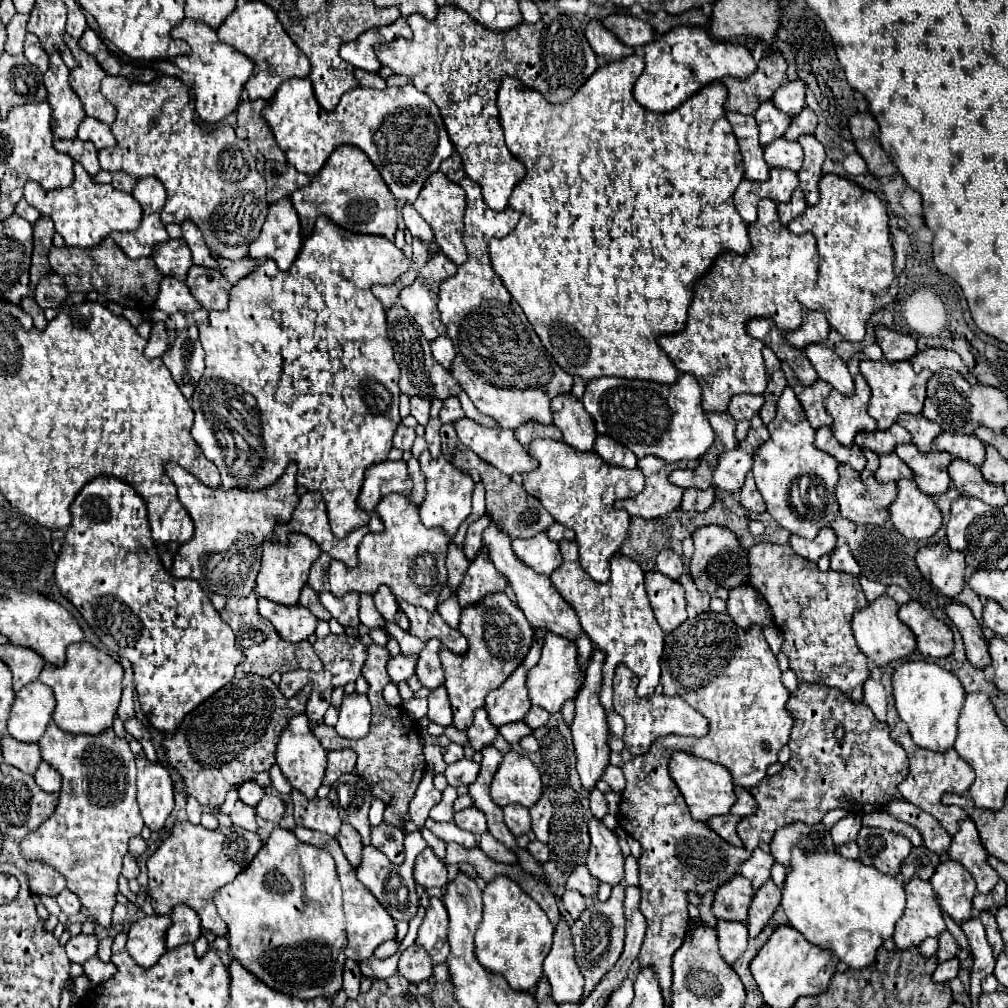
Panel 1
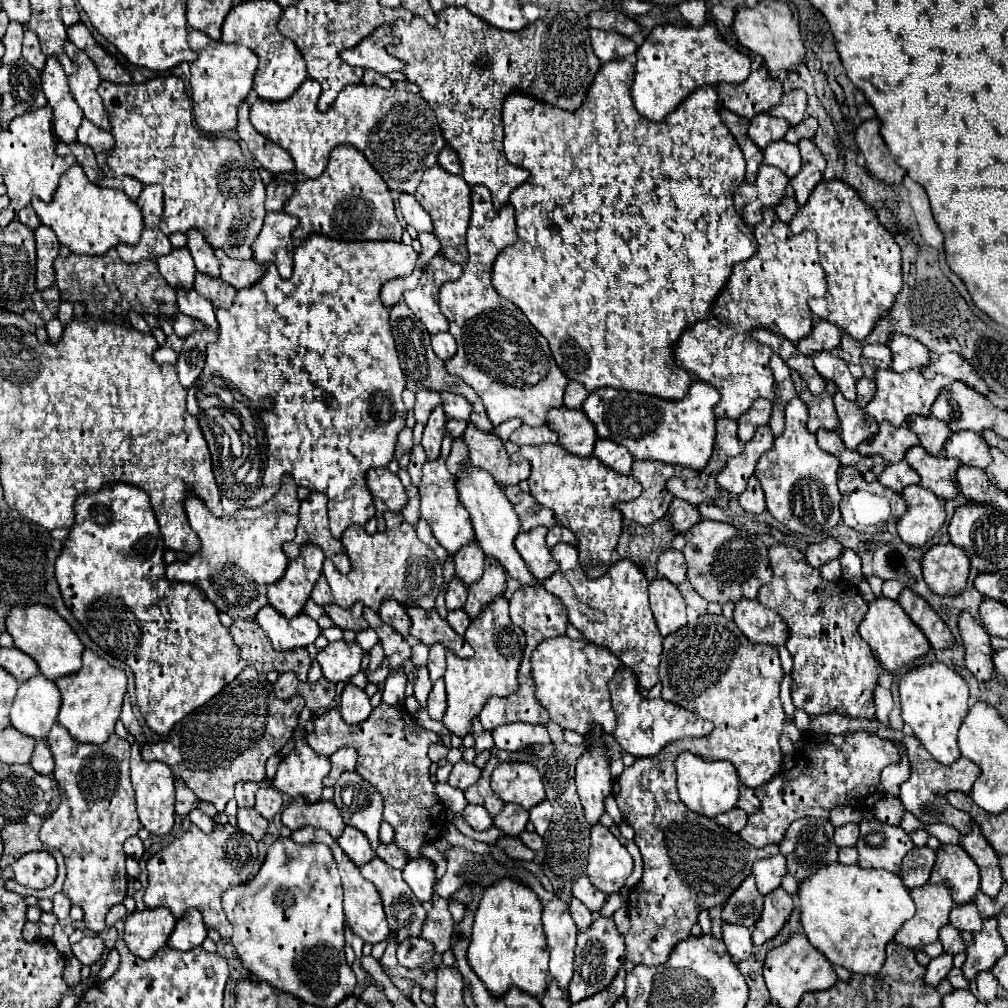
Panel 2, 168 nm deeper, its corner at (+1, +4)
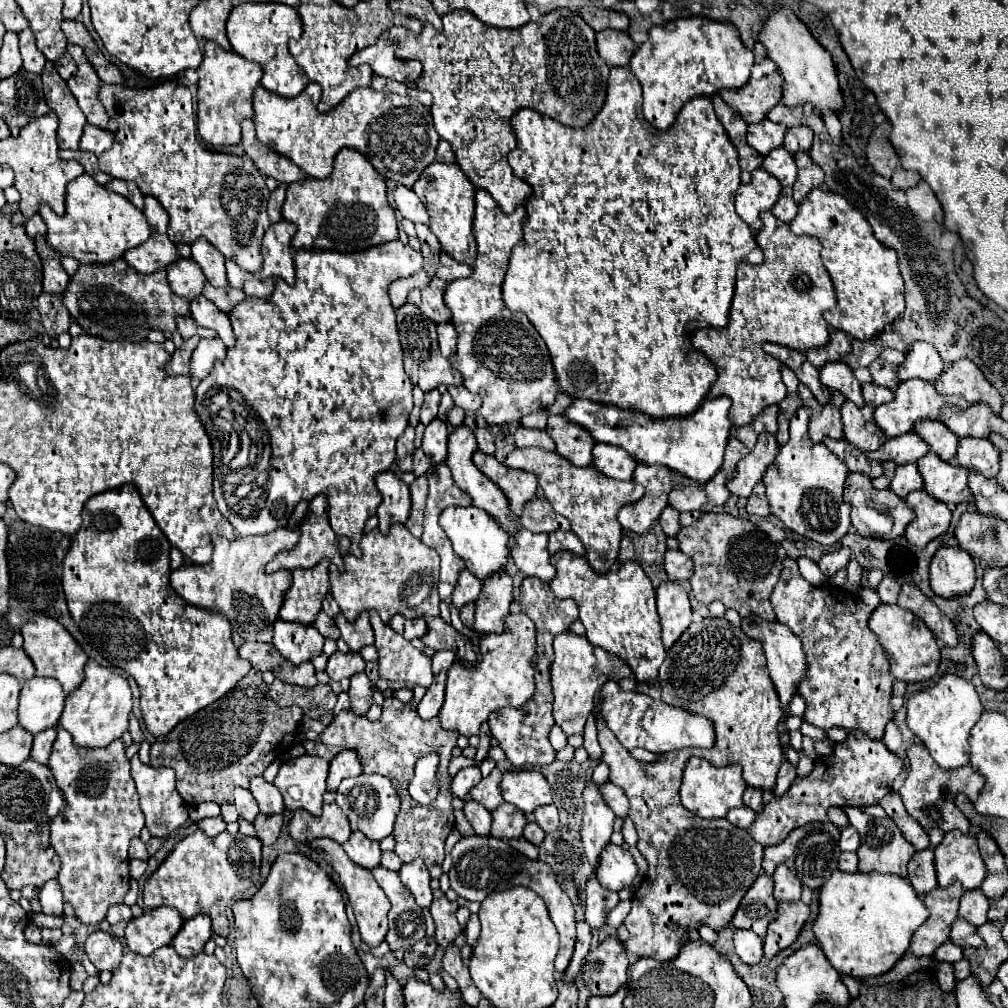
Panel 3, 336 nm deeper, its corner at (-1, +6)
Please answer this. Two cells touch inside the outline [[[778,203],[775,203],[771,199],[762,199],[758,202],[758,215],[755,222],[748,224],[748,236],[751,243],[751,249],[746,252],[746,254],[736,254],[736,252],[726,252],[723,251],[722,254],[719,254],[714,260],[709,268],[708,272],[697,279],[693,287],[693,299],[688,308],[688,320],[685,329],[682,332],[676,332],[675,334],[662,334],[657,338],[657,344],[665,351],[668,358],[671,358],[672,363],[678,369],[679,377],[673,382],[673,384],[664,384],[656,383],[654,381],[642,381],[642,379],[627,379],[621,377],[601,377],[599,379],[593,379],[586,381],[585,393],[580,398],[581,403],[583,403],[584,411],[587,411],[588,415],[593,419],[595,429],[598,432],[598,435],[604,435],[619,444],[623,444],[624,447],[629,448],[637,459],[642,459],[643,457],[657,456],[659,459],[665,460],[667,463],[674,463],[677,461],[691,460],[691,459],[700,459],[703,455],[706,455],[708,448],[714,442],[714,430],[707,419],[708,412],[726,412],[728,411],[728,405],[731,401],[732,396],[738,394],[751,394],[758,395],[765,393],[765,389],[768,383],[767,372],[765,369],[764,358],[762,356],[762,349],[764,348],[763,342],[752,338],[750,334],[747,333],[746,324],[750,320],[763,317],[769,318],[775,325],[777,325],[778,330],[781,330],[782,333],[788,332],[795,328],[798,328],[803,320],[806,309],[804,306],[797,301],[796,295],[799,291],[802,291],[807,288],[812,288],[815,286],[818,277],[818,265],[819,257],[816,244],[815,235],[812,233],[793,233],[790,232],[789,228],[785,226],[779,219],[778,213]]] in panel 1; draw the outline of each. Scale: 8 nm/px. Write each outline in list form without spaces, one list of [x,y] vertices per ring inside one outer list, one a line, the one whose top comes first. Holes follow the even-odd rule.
[[[771,199],[758,202],[758,215],[755,222],[748,224],[751,249],[746,254],[723,251],[714,260],[708,272],[697,279],[693,287],[693,299],[688,308],[685,329],[675,334],[662,334],[657,344],[665,351],[679,373],[695,376],[701,388],[701,405],[708,412],[726,412],[732,396],[738,394],[758,395],[765,393],[768,383],[764,358],[763,342],[747,333],[746,324],[750,320],[769,318],[782,333],[798,328],[806,309],[797,301],[799,291],[815,286],[818,277],[819,257],[815,235],[793,233],[779,219],[778,203]]]
[[[680,373],[673,384],[642,381],[642,379],[627,379],[621,377],[601,377],[586,381],[585,393],[580,398],[584,411],[593,419],[598,435],[604,435],[624,447],[629,448],[637,459],[657,456],[667,463],[700,459],[706,455],[708,448],[714,442],[714,430],[707,419],[707,413],[701,405],[701,388],[695,376]]]

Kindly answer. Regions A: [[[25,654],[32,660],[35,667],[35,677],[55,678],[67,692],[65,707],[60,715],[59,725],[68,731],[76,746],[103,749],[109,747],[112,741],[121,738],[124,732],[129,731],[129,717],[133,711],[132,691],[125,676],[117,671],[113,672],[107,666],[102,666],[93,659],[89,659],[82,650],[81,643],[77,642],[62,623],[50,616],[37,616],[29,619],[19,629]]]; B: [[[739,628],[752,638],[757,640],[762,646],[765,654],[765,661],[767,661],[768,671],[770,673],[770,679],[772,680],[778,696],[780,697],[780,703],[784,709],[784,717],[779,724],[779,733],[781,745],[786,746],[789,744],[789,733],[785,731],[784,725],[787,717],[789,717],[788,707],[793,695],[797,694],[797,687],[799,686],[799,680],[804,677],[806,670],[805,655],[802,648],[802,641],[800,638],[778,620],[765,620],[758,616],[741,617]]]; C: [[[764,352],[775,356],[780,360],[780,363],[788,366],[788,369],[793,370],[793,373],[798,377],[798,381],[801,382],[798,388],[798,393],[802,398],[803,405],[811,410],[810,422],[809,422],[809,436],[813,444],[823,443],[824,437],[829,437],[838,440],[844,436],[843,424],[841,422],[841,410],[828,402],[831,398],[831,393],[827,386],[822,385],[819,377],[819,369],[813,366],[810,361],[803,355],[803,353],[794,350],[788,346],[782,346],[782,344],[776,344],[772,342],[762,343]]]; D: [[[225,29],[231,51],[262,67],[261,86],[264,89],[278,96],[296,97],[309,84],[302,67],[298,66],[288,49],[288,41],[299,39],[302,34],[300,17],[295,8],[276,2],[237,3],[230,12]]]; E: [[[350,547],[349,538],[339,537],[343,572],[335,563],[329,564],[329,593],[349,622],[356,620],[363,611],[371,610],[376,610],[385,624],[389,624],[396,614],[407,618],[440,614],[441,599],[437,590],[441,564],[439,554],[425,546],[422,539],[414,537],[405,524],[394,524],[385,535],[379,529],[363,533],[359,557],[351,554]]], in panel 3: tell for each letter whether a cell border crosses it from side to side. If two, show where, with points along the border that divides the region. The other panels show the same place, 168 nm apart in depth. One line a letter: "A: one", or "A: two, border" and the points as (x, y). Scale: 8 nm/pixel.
A: two, border (88, 658), (83, 667), (83, 679), (67, 693)
B: one
C: two, border (801, 383), (811, 391), (818, 401), (827, 402)
D: one
E: one

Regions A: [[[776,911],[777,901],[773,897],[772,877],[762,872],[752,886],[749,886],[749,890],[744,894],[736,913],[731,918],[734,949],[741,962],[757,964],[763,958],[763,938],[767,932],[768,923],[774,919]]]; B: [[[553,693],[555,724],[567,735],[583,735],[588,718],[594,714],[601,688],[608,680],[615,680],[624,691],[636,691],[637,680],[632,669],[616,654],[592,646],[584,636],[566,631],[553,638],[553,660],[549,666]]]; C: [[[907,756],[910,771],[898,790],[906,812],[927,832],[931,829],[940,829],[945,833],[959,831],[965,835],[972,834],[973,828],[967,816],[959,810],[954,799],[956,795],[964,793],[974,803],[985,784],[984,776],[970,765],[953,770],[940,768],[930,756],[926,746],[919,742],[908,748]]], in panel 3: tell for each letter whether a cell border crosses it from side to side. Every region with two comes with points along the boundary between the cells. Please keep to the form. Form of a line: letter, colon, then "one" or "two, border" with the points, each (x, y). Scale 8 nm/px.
A: two, border (733, 929), (750, 929), (762, 939)
B: one
C: one

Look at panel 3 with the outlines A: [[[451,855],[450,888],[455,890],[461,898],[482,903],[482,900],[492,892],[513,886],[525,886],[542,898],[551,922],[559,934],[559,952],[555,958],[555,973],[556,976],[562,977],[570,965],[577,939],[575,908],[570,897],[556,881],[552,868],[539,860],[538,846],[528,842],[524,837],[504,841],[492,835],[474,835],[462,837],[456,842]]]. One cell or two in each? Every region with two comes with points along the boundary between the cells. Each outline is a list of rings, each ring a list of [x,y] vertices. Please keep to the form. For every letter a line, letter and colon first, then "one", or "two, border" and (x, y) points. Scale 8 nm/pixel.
A: two, border (507, 841), (521, 853), (532, 859), (538, 859)

